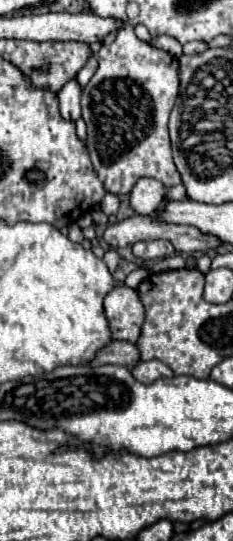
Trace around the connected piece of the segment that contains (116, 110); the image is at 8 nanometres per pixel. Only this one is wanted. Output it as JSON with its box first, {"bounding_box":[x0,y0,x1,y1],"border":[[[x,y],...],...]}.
{"bounding_box":[82,25,182,195],"border":[[[126,25],[112,45],[102,45],[96,55],[98,69],[90,83],[82,91],[82,119],[88,127],[86,147],[90,161],[104,189],[114,195],[130,193],[132,185],[140,177],[152,177],[164,183],[164,187],[174,187],[182,183],[180,173],[172,161],[170,137],[168,137],[168,115],[178,97],[178,59],[170,53],[156,49],[134,35],[134,27]]]}

